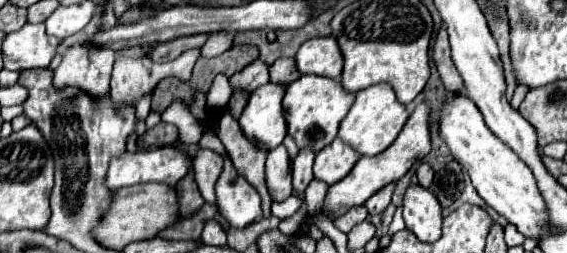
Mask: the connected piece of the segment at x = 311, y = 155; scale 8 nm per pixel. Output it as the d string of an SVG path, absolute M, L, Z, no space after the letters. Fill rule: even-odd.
M301 148L297 158L293 160L293 188L297 192L303 192L307 184L313 180L313 172L311 172L313 160L315 160L315 152L309 152L309 148L305 150Z

